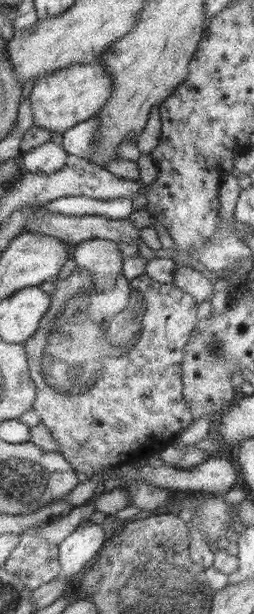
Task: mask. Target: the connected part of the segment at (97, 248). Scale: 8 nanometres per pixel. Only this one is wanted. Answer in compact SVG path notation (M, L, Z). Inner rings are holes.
M92 239L78 244L72 258L78 267L93 273L98 293L103 289L112 289L116 277L123 270L123 254L118 245L104 239Z

